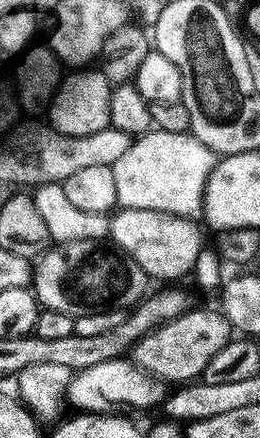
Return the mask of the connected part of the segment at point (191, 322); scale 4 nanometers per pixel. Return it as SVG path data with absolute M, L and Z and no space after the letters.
M190 309L179 317L147 332L132 345L131 359L137 367L158 381L164 381L166 384L167 382L173 383L172 385L184 385L204 376L207 361L211 361L211 357L215 357L215 353L219 353L219 349L223 349L223 345L227 345L230 338L230 325L220 310Z

